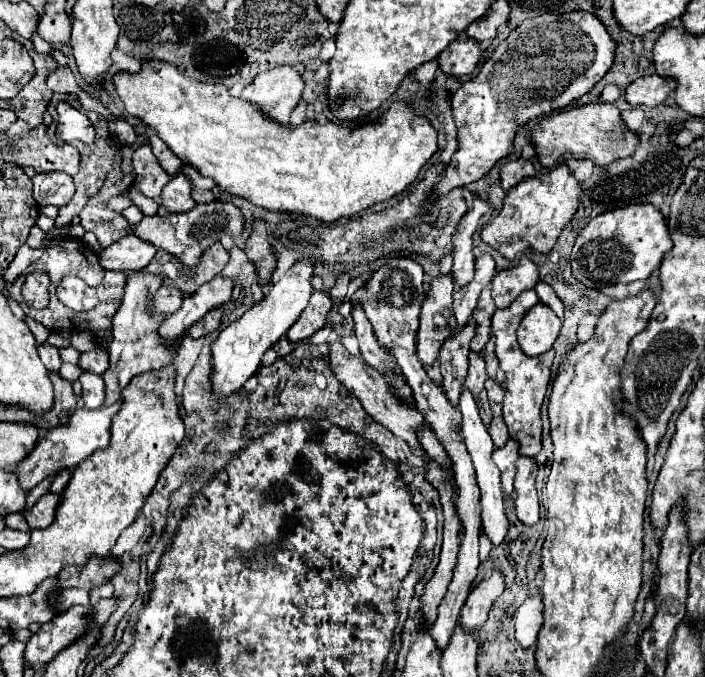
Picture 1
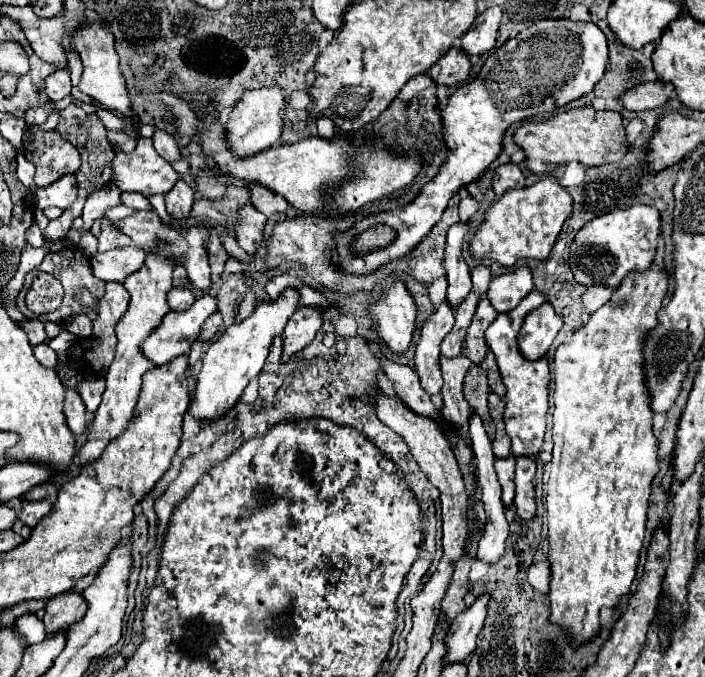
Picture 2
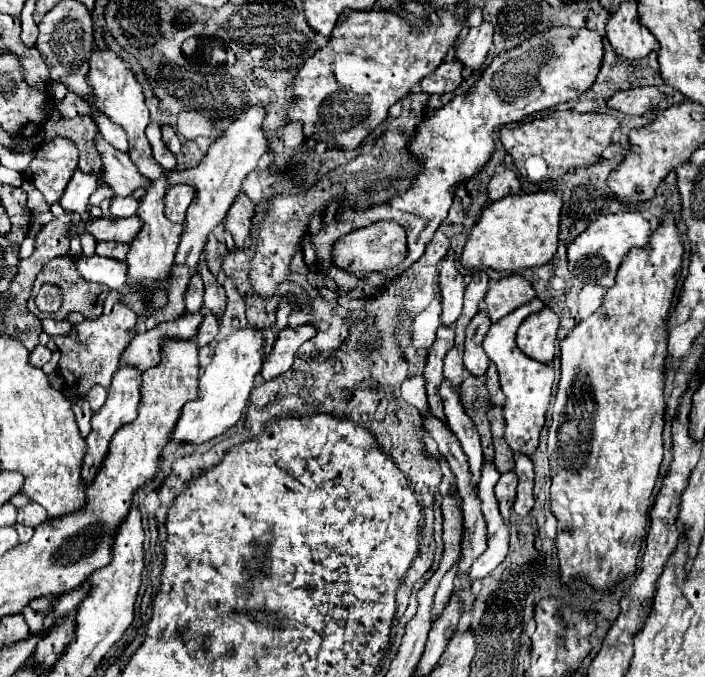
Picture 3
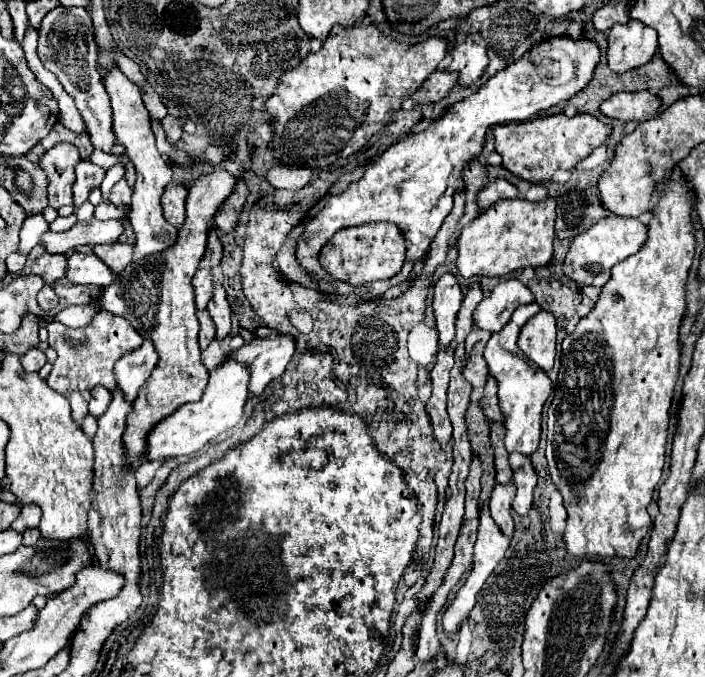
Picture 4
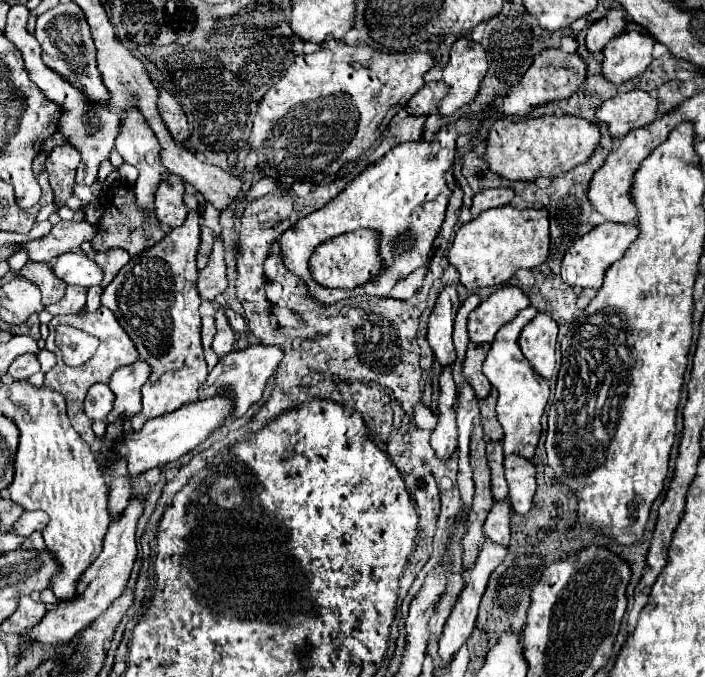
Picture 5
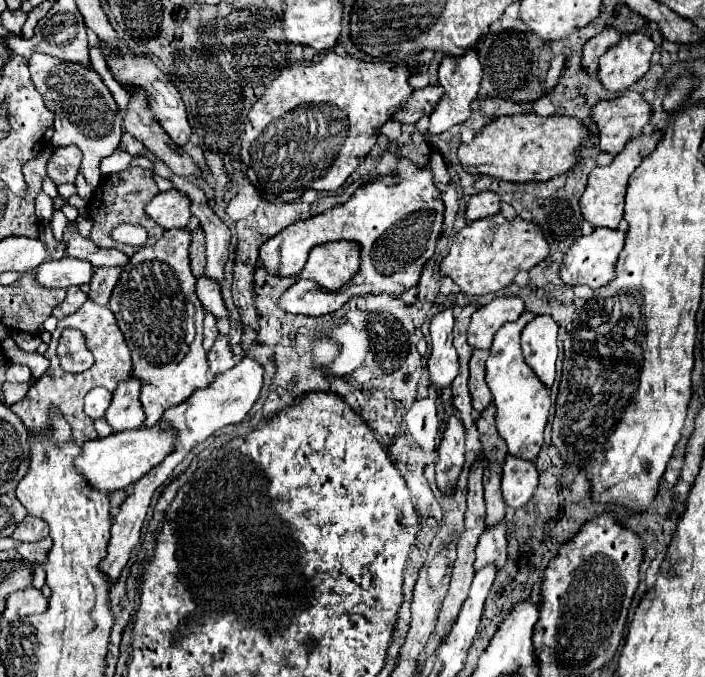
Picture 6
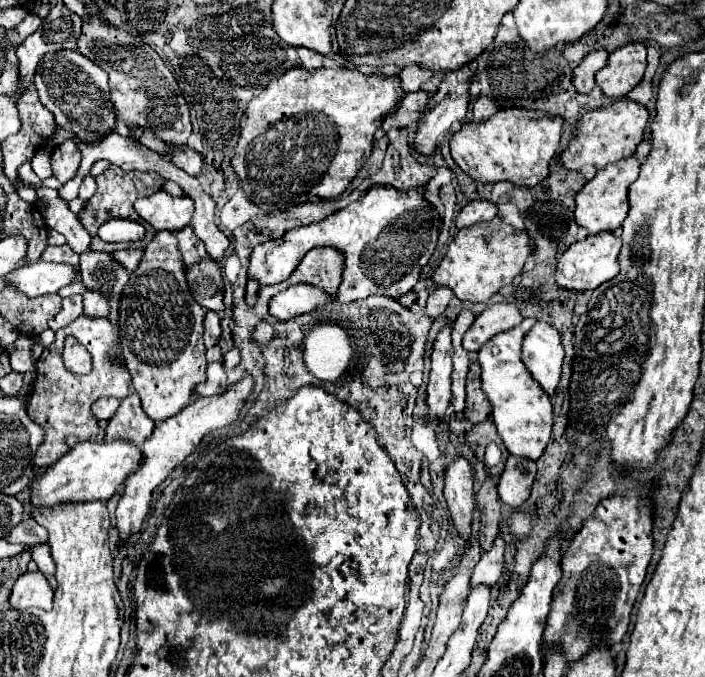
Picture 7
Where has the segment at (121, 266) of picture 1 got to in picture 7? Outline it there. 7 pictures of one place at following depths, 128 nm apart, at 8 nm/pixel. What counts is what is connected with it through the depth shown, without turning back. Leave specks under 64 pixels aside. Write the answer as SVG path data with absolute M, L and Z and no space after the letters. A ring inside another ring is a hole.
M34 262L8 274L6 280L26 296L42 296L58 292L62 286L72 284L78 278L78 268L70 264Z

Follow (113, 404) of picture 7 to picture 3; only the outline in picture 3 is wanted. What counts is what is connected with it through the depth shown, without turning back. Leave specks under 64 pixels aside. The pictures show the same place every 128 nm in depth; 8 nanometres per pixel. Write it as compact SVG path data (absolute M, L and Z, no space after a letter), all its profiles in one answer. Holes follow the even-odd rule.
M98 384L92 386L90 392L88 392L88 402L90 402L90 408L96 412L96 410L102 408L102 404L106 402L106 390L100 388Z

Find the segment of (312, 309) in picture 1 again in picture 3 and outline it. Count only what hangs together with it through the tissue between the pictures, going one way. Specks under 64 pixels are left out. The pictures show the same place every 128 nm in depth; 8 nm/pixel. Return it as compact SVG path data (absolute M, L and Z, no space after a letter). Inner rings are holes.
M302 324L298 328L280 330L270 356L264 360L264 366L260 372L262 378L272 380L272 378L280 376L282 372L286 372L292 366L294 354L298 352L298 348L314 336L316 336L316 328L312 324Z

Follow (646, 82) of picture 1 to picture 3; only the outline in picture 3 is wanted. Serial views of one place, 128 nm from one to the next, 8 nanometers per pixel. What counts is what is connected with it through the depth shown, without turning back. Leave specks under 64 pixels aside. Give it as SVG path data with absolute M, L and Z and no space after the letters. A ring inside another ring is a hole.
M656 86L622 90L608 98L608 106L612 110L624 112L624 114L636 114L636 116L642 116L644 112L656 108L658 102L660 102L660 90Z

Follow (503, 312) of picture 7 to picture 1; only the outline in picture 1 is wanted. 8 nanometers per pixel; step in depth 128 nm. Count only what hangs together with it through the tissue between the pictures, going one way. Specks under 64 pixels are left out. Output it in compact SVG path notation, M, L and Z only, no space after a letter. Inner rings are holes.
M522 256L512 268L506 268L494 276L490 288L496 308L510 306L524 290L532 290L536 282L538 282L538 266L530 258Z

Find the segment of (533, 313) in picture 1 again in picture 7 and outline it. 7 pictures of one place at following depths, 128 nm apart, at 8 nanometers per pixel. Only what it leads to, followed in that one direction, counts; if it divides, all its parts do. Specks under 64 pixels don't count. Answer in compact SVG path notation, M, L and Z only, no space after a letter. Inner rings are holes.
M536 322L534 328L524 336L522 362L548 394L554 394L558 386L562 358L564 350L558 330L550 324Z

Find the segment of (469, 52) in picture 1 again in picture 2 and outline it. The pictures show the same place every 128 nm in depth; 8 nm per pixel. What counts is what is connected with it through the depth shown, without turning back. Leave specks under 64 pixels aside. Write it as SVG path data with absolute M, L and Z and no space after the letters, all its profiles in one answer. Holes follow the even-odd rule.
M450 48L446 52L446 56L442 56L430 70L428 76L436 82L436 84L446 84L446 86L454 86L460 82L466 82L466 78L470 76L472 64L468 54L464 54L464 50L460 48Z

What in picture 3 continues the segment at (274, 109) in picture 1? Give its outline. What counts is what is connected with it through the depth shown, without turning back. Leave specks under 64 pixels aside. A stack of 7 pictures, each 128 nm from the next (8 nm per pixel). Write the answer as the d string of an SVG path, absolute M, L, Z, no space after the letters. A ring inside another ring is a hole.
M254 104L244 108L244 112L238 114L238 118L226 128L226 132L214 140L204 156L204 160L188 170L168 170L166 178L168 180L176 180L178 184L190 184L196 190L196 196L188 208L188 216L186 216L186 228L182 232L180 238L180 246L176 252L176 260L174 260L174 268L172 268L172 278L164 284L164 288L168 288L168 304L166 308L162 308L160 312L156 312L152 316L154 322L166 322L166 320L176 320L178 316L184 314L184 292L188 286L190 276L196 272L198 260L200 260L200 252L206 244L206 236L224 220L228 208L232 206L234 198L238 196L240 184L242 180L256 170L260 156L268 150L268 138L266 134L262 134L262 122L266 118L266 106L264 104ZM100 134L96 136L96 148L104 162L104 182L114 190L116 196L130 196L136 188L148 188L152 184L140 174L126 152L112 148Z

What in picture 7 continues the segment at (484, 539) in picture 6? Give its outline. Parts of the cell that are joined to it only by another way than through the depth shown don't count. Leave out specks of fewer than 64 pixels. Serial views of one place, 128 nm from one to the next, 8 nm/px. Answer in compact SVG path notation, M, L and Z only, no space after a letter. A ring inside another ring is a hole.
M498 534L492 548L488 552L482 552L482 558L474 568L470 586L478 586L478 584L494 586L498 582L504 566L504 546L506 546L504 538Z

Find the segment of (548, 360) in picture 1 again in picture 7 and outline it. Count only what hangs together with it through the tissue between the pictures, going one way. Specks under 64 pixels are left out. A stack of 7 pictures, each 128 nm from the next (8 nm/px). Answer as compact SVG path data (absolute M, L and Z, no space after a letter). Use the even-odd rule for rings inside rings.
M524 318L520 326L512 328L512 332L502 332L484 344L478 352L478 362L482 368L482 390L492 404L492 420L498 428L500 438L506 448L514 456L538 460L550 440L552 430L552 404L548 394L540 388L540 384L532 378L528 368L520 358L520 344L526 332L534 326L536 320Z

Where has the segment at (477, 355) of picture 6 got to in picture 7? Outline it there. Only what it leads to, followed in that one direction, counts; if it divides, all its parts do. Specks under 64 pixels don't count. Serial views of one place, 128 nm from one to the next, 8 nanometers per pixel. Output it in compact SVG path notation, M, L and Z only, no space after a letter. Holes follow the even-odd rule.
M480 362L470 364L470 372L468 372L468 380L466 380L466 394L468 394L468 398L466 398L464 416L470 418L472 424L488 420L492 404L488 404L488 398L480 390Z

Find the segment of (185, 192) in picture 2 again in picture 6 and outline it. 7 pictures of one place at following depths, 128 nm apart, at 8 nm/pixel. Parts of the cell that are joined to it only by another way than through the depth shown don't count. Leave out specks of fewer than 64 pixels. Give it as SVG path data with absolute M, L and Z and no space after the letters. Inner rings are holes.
M124 129L121 136L121 143L124 143L125 150L134 158L144 156L148 157L152 162L158 161L158 158L156 158L140 141L136 140ZM170 188L152 198L152 204L146 206L146 212L164 230L184 228L190 218L190 200L180 190Z

